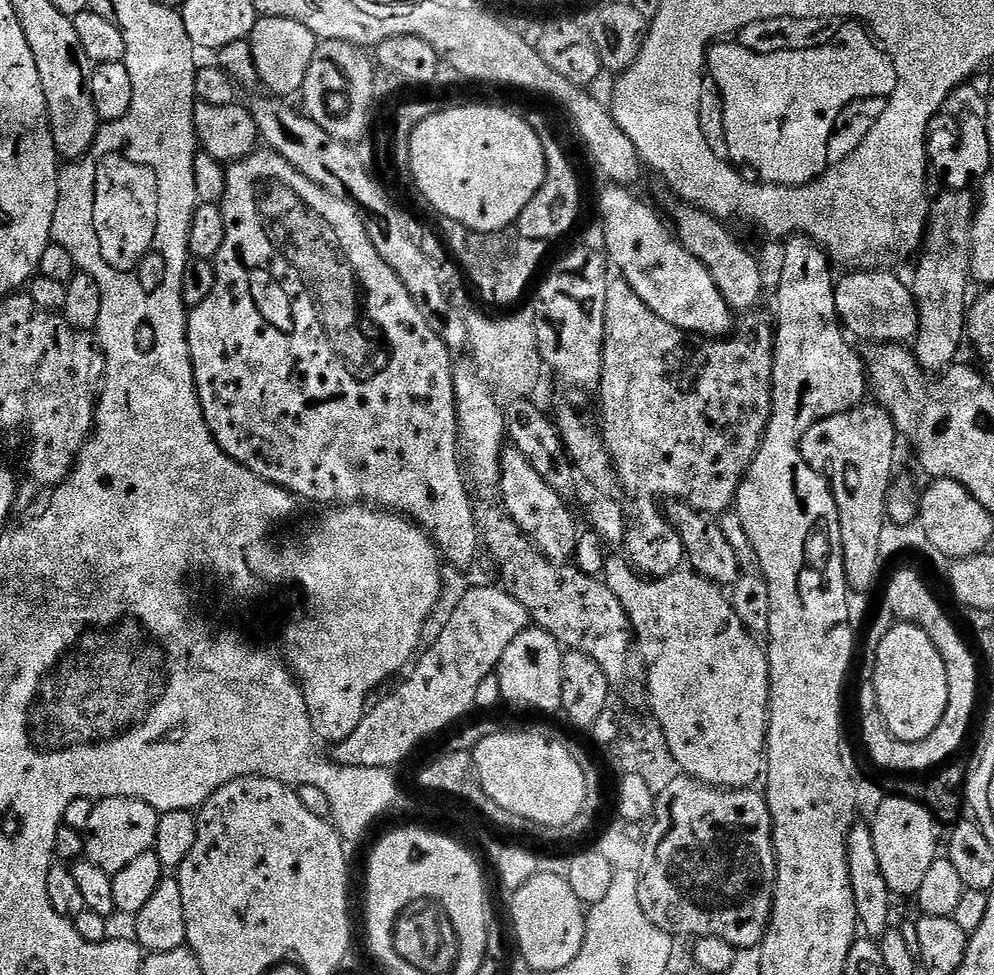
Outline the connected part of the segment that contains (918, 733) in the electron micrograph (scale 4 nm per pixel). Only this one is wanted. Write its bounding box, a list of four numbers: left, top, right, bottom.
[870,624,948,742]

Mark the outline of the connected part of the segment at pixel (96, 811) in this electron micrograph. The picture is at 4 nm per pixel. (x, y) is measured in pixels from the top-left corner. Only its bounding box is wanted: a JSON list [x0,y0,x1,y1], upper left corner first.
[84,798,161,874]

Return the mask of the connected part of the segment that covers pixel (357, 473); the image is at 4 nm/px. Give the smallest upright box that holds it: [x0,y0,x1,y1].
[188,150,482,569]

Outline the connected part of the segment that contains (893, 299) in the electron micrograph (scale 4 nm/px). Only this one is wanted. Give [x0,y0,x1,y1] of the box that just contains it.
[835,269,919,344]

